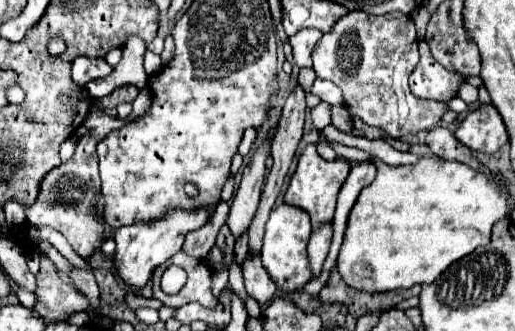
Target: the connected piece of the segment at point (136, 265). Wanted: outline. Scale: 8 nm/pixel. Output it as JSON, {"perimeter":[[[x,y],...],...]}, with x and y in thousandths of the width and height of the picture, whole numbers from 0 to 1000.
{"perimeter":[[[400,625],[384,631],[377,644],[342,631],[342,637],[330,637],[318,662],[307,662],[307,668],[260,674],[260,680],[249,680],[249,686],[233,686],[225,698],[225,710],[221,710],[225,758],[217,770],[217,789],[221,789],[221,807],[225,807],[229,831],[233,831],[233,843],[252,873],[272,879],[283,861],[283,849],[291,843],[291,831],[299,825],[299,813],[307,801],[315,801],[318,789],[326,789],[338,764],[350,758],[361,704],[377,698],[377,692],[388,692],[400,674],[400,662],[404,662]]]}

